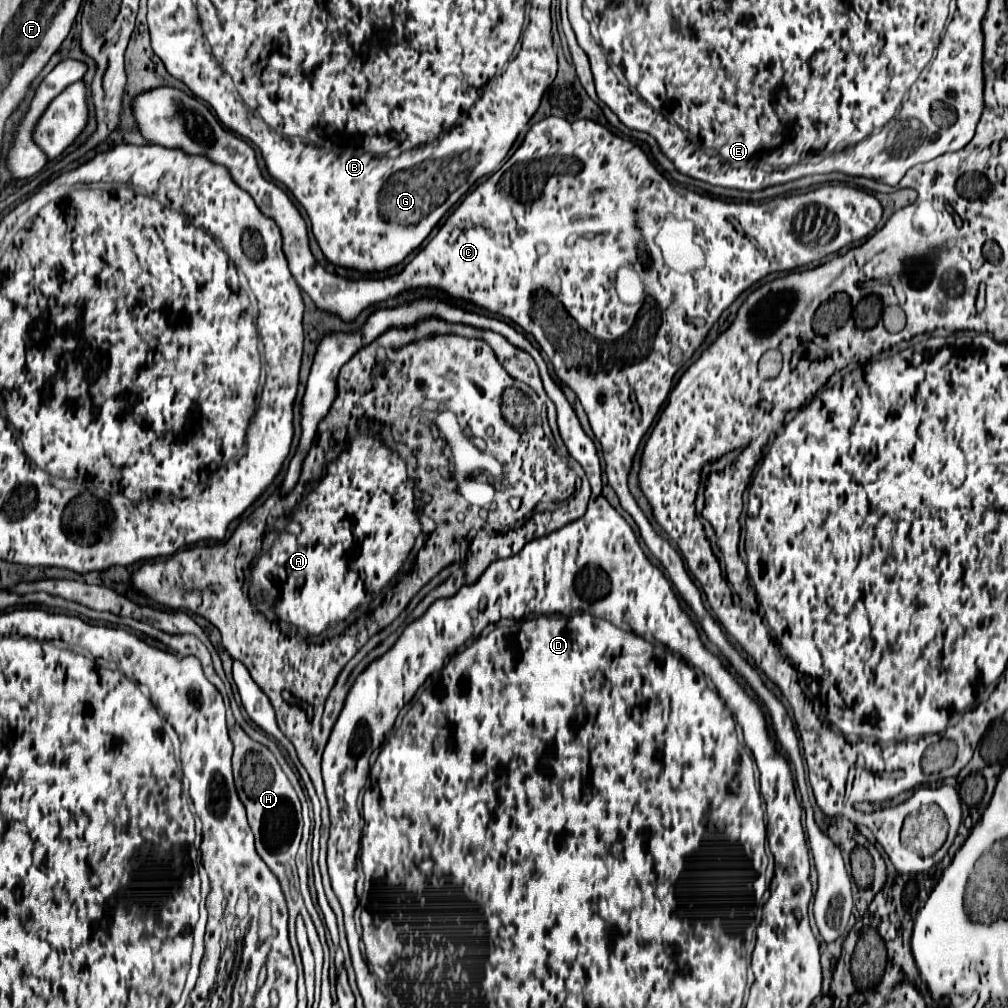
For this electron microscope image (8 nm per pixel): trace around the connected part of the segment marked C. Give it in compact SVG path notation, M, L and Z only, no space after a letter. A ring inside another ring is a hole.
M159 87L153 91L147 91L139 95L133 101L135 119L139 123L141 133L151 141L167 149L183 149L187 155L203 155L213 163L219 163L229 169L233 181L247 191L263 215L271 217L283 235L283 253L289 263L289 271L293 273L299 287L315 301L319 309L337 313L343 321L353 321L365 307L387 301L395 297L397 293L411 289L411 287L437 287L441 291L447 291L453 297L461 297L467 301L477 303L479 307L501 315L515 325L519 325L527 335L535 337L539 347L547 353L557 377L567 383L581 405L585 407L585 413L589 417L591 429L597 437L597 441L603 447L605 467L607 467L607 479L613 491L617 493L621 507L635 519L641 539L649 547L649 551L661 561L661 565L667 569L671 583L677 587L679 595L685 599L685 603L691 607L695 617L699 619L705 635L711 643L719 647L719 651L731 661L731 665L747 679L751 689L757 693L757 697L763 701L771 715L773 731L781 747L787 751L789 759L793 761L797 769L797 783L803 795L803 809L805 809L805 821L807 821L807 835L811 841L811 855L819 873L819 889L813 899L813 915L817 929L823 937L823 941L835 941L843 935L849 915L851 915L851 879L847 875L843 857L839 847L815 825L813 821L813 809L807 795L807 785L803 777L803 761L799 751L799 739L795 735L793 723L783 707L783 703L765 687L759 673L749 665L747 659L743 659L737 649L729 643L723 629L715 623L715 619L707 613L701 601L701 593L697 585L691 581L689 573L685 571L681 555L671 547L667 539L663 539L659 533L655 533L653 525L645 517L645 513L635 503L627 479L629 471L635 459L635 453L639 449L641 439L653 425L661 405L665 403L673 377L677 371L693 357L693 353L701 347L705 337L709 335L711 327L717 323L721 313L751 285L761 281L763 277L771 273L781 271L795 271L803 265L811 265L821 261L823 257L837 253L839 249L861 241L869 237L875 227L881 221L883 207L881 203L867 191L849 187L849 185L823 185L809 193L789 195L789 197L775 197L765 203L729 203L713 197L705 197L699 193L693 193L689 189L677 189L673 187L649 161L645 151L635 145L629 139L621 139L619 135L611 133L605 125L591 121L591 119L577 119L575 123L569 123L561 117L547 117L539 123L535 123L521 147L507 159L507 163L495 171L485 183L477 185L473 193L469 193L463 203L455 209L455 213L445 221L445 225L439 229L439 233L425 245L425 249L419 251L419 255L409 261L401 273L389 275L383 279L375 277L363 277L363 279L349 279L329 273L325 267L317 263L309 249L309 235L305 219L301 217L299 209L293 205L293 201L287 197L283 189L279 189L275 183L261 177L261 171L257 167L255 151L235 133L221 127L221 123L213 117L207 105L203 105L199 99L189 97L187 93L173 89L173 87ZM663 219L679 219L693 221L695 223L695 243L705 253L705 265L701 269L695 269L691 273L683 275L671 275L669 267L663 261L659 245L655 245L655 235L661 229ZM627 265L647 277L647 293L641 307L621 303L615 293L615 277L617 271ZM671 349L681 349L683 359L671 359Z

